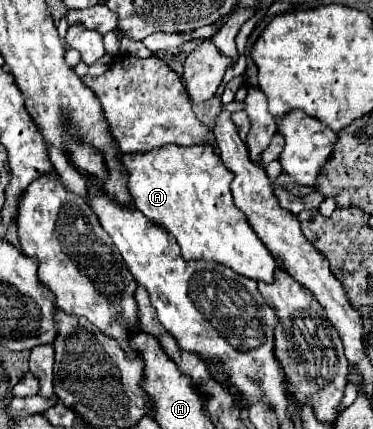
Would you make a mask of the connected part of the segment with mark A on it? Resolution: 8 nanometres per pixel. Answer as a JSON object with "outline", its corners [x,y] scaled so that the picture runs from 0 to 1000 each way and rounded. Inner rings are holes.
{"outline":[[[440,340],[418,345],[391,359],[327,359],[327,378],[343,396],[343,443],[365,471],[365,485],[418,527],[440,531],[450,545],[466,545],[472,564],[488,578],[488,597],[504,606],[574,606],[611,625],[622,625],[633,639],[702,653],[724,662],[735,653],[735,634],[745,625],[745,611],[718,587],[718,578],[686,555],[681,536],[665,527],[665,513],[654,499],[633,485],[617,424],[622,401],[595,382],[595,368],[563,345],[563,340]]]}

